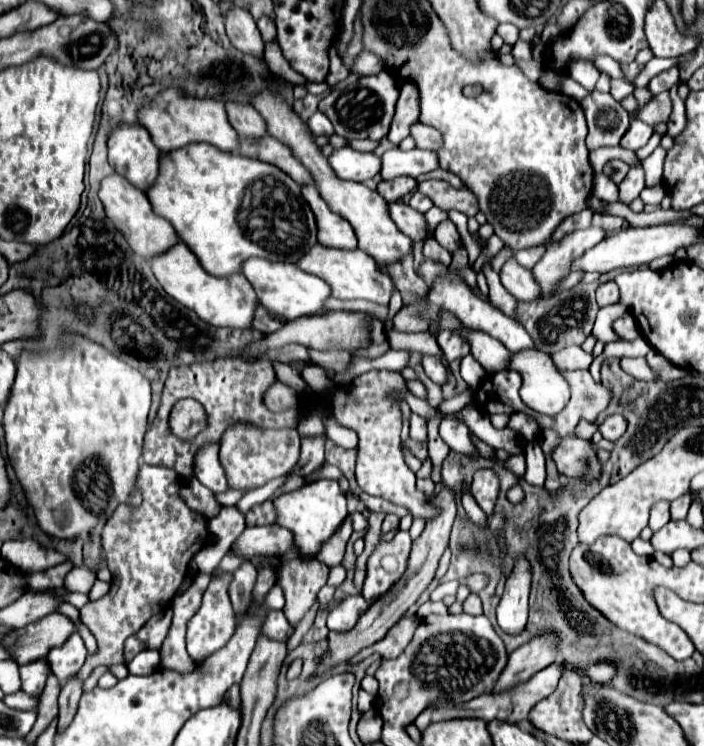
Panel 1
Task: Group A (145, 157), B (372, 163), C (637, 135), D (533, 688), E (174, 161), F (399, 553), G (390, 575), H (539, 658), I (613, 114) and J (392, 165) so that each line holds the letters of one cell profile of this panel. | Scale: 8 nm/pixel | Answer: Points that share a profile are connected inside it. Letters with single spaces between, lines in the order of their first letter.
A
B
C
D
E
F G
H
I
J

